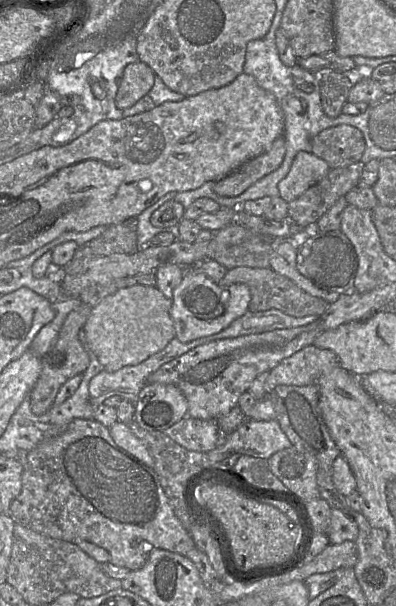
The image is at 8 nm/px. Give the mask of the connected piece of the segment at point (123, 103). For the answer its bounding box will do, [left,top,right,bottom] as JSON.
[115,61,155,110]

